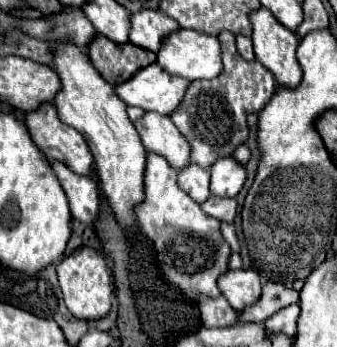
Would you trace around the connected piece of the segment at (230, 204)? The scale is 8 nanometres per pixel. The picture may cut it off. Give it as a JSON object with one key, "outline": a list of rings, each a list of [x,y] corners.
{"outline":[[[212,195],[200,207],[208,215],[212,215],[214,219],[226,221],[226,223],[232,223],[234,215],[236,215],[236,199],[222,199],[222,197],[214,197]]]}

